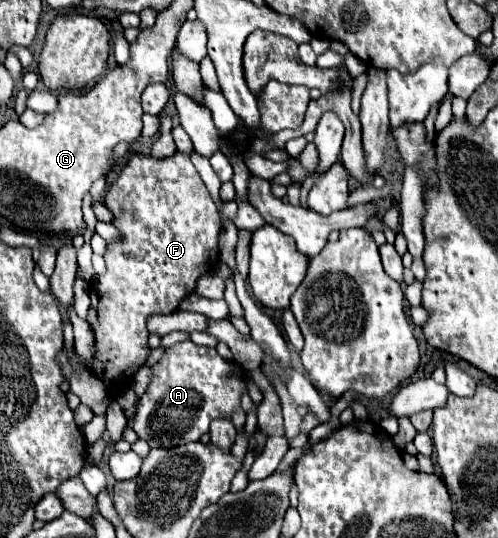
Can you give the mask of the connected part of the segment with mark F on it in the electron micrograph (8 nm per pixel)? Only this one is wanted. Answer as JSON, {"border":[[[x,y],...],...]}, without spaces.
{"border":[[[174,153],[166,159],[154,159],[144,155],[134,155],[128,165],[122,169],[120,177],[114,181],[114,185],[108,189],[104,203],[116,213],[114,225],[122,233],[122,241],[110,243],[108,251],[104,255],[106,261],[106,275],[98,279],[100,285],[96,285],[98,299],[92,303],[92,317],[90,327],[96,339],[96,357],[94,363],[86,365],[94,375],[98,375],[108,389],[118,387],[116,383],[126,381],[120,379],[124,375],[124,367],[142,365],[150,351],[136,351],[146,349],[146,319],[154,313],[168,315],[174,313],[184,297],[188,297],[194,291],[194,285],[200,275],[210,271],[212,261],[218,259],[218,237],[222,231],[220,215],[216,209],[216,203],[210,197],[208,187],[200,179],[198,171],[194,169],[190,155]]]}

